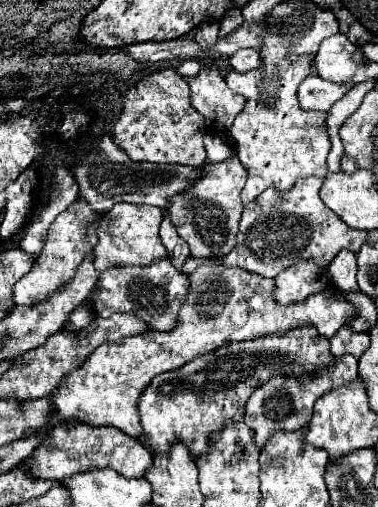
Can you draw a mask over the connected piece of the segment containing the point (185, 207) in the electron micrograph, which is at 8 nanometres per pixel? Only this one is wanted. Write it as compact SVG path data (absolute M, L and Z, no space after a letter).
M237 155L223 163L209 163L207 169L207 177L203 177L195 187L173 197L167 213L171 215L177 233L189 243L193 257L221 259L237 243L237 225L243 213L239 193L245 183L245 169L241 169Z

